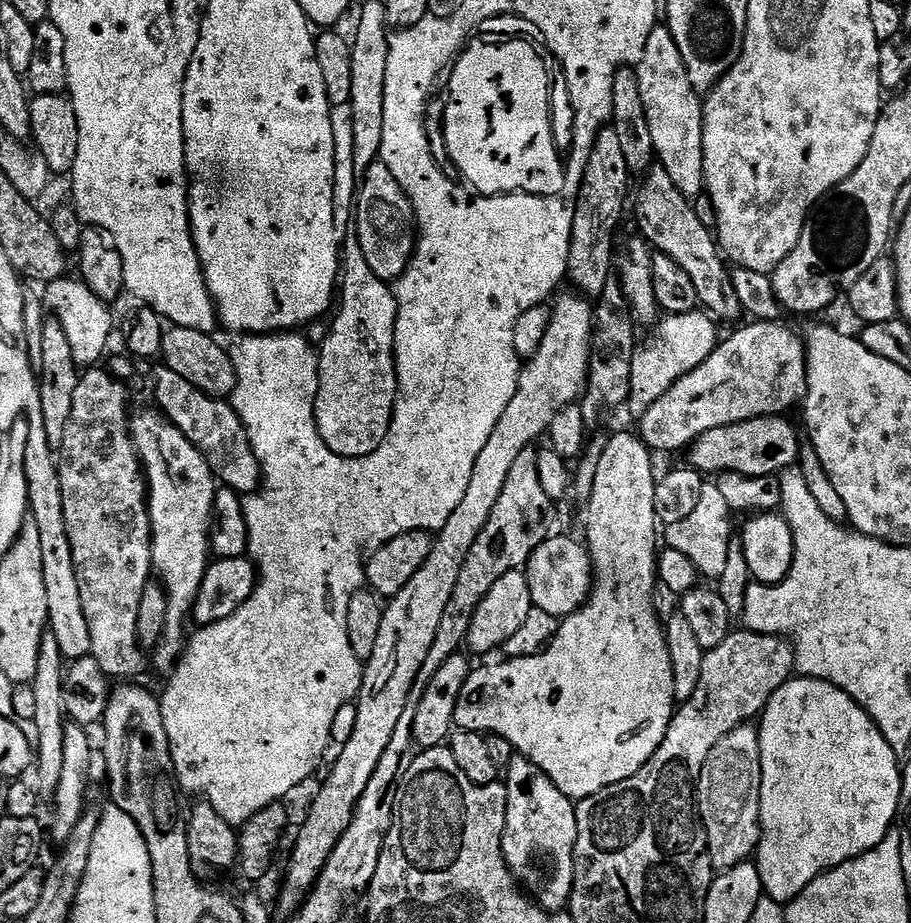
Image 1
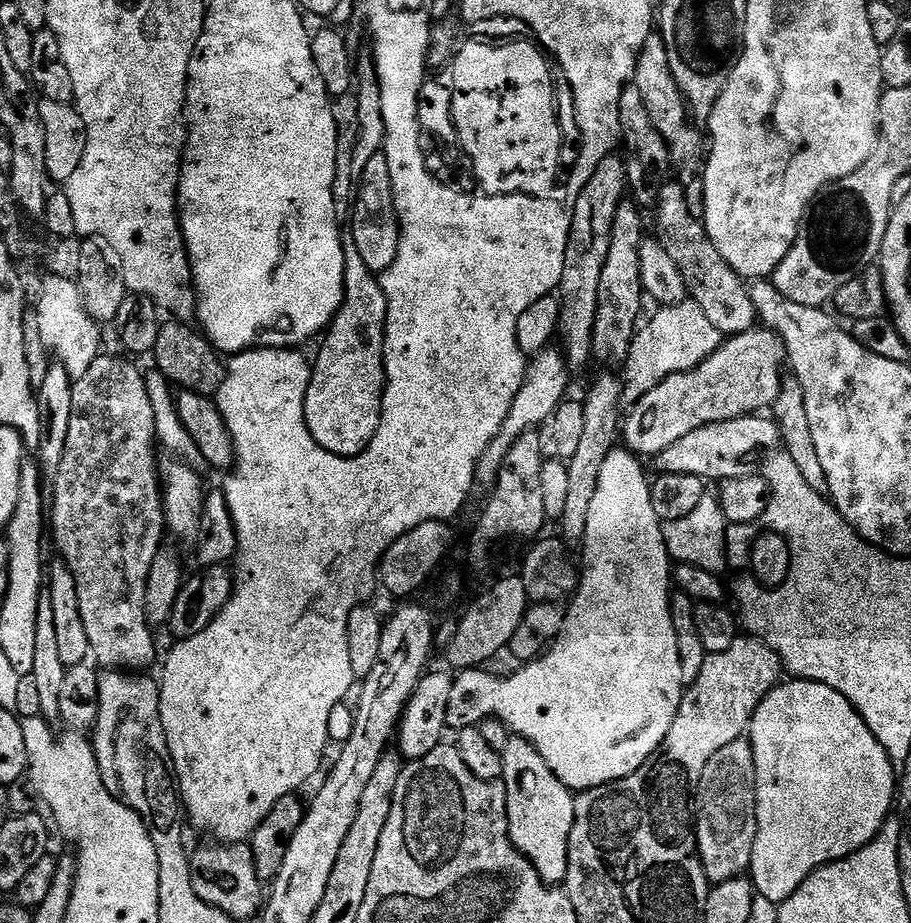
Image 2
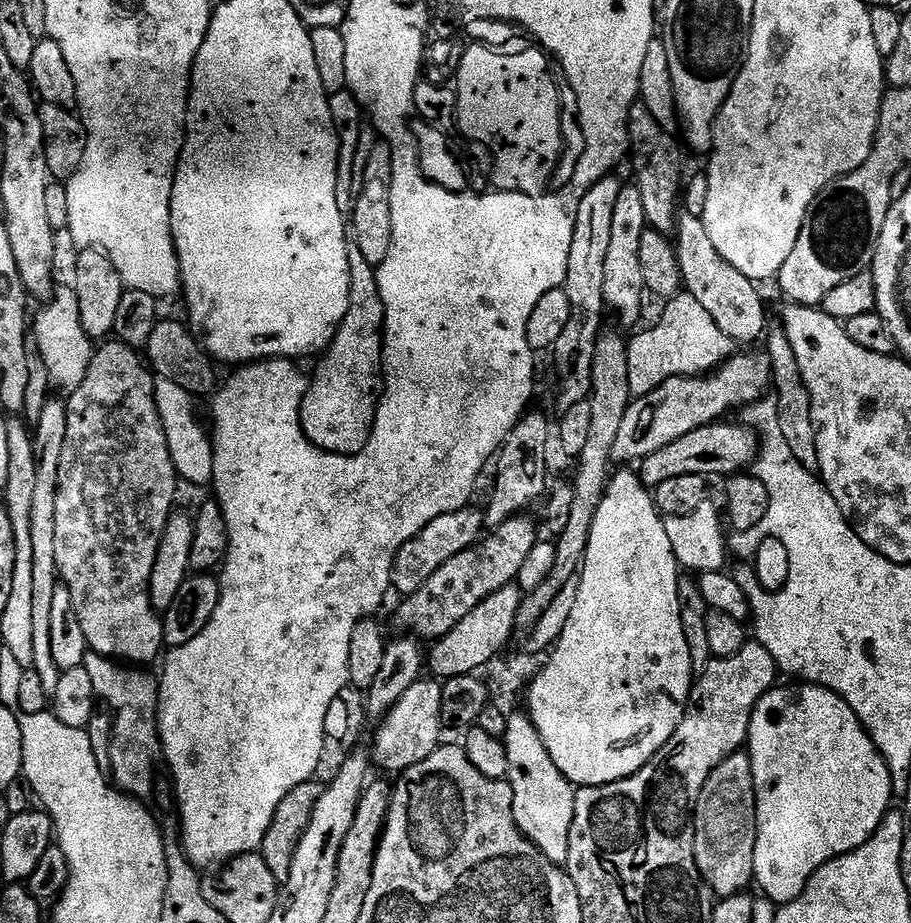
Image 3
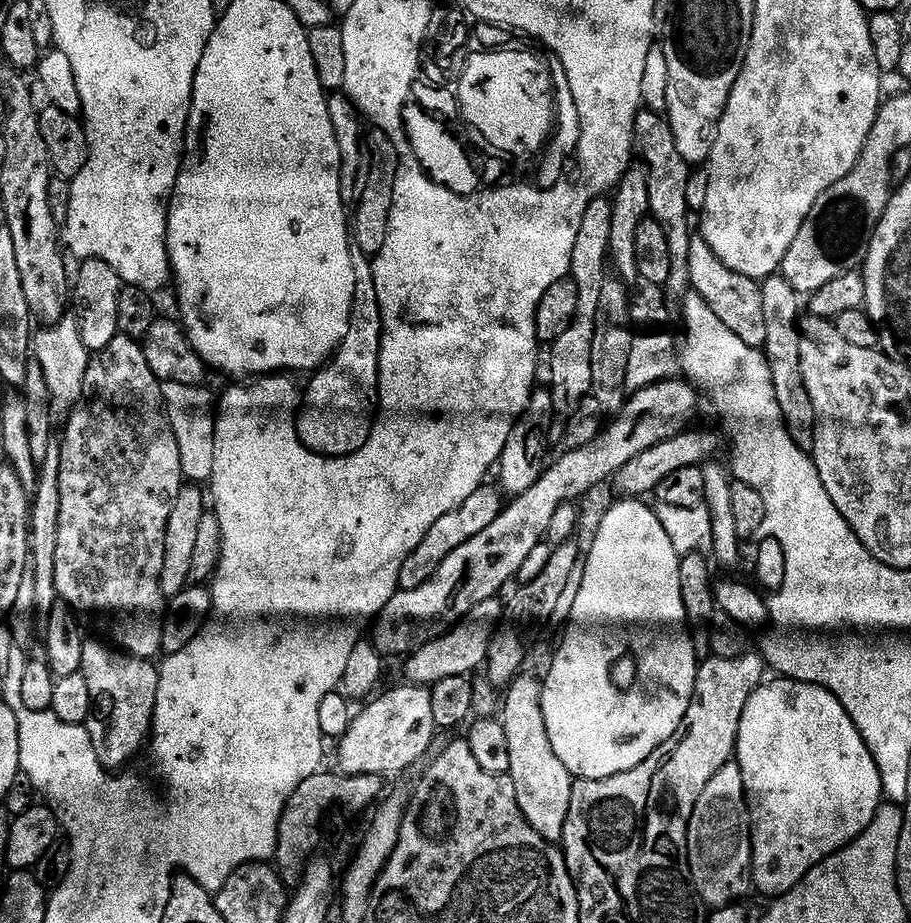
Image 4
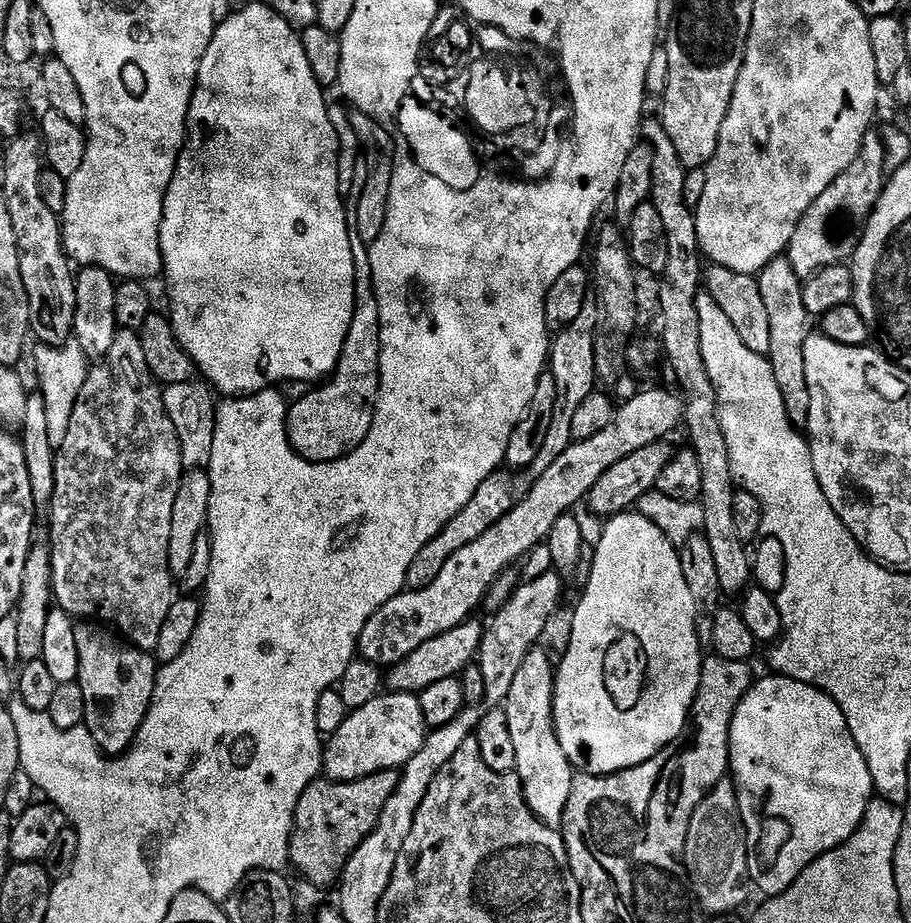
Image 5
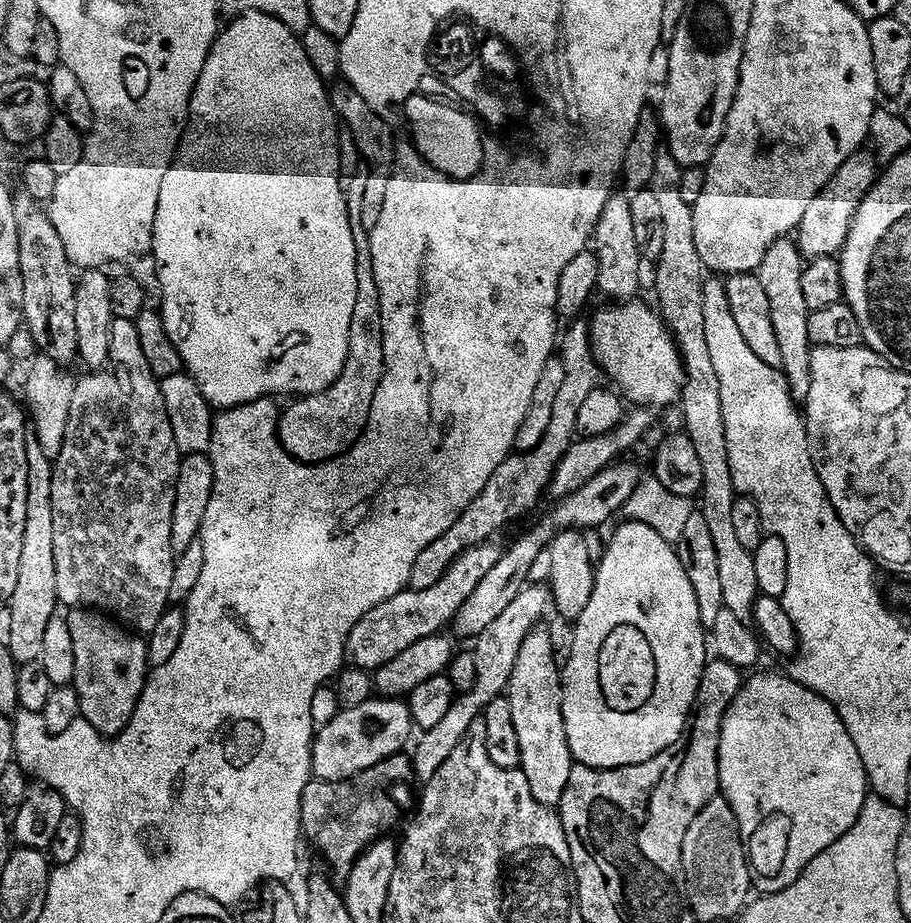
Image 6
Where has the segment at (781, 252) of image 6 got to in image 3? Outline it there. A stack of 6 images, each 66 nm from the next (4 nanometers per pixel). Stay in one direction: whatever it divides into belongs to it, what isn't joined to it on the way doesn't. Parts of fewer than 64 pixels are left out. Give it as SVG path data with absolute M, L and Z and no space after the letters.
M771 325L766 332L766 351L771 359L772 386L776 393L774 399L778 406L778 422L781 425L782 436L789 443L790 450L794 453L794 458L811 472L817 473L818 452L817 452L817 432L814 430L812 420L812 403L809 398L809 390L805 386L801 371L798 370L797 358L794 355L793 347L786 335L783 325Z

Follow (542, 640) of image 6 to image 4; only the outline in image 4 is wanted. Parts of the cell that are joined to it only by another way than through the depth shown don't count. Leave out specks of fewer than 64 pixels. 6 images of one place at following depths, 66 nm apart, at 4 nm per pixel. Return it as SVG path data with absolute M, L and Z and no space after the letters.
M521 674L507 685L502 700L502 723L506 730L506 742L510 746L510 770L508 775L514 782L514 794L518 794L518 806L542 834L542 838L553 842L563 841L566 818L570 814L570 794L574 777L562 766L562 758L554 754L550 746L550 734L546 734L546 722L542 718L542 684L527 674Z

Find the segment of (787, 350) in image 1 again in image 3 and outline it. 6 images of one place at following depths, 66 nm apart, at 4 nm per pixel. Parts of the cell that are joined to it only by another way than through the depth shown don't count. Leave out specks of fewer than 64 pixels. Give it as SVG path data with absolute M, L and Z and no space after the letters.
M740 350L728 357L719 368L707 374L672 374L650 394L637 396L622 418L622 426L615 436L612 460L628 466L631 460L640 462L682 438L698 427L715 424L727 417L727 412L743 409L769 391L772 381L771 359L767 351Z

